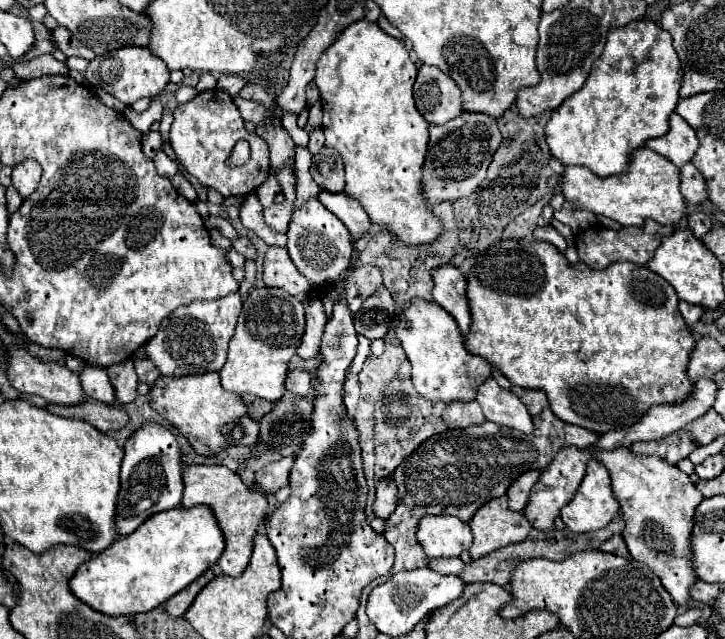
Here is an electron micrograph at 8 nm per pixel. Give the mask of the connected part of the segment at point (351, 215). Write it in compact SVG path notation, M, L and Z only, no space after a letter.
M321 190L319 200L329 212L333 212L347 226L347 230L351 232L353 238L359 240L369 230L369 226L371 226L369 216L365 214L365 210L359 206L359 202L355 198L347 196L345 192L329 194L329 190Z

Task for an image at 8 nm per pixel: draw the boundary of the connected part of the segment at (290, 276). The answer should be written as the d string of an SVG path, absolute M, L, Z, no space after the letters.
M269 246L267 254L265 254L263 282L267 286L287 290L297 300L305 300L311 290L307 278L303 278L303 274L299 274L299 270L293 266L287 250L279 248L279 246Z

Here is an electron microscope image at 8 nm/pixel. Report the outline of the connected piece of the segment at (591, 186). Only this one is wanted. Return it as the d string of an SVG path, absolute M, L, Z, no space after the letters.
M647 146L633 150L629 156L629 168L621 174L601 178L589 168L567 166L561 176L561 186L565 200L575 204L575 208L607 216L621 226L643 226L647 218L675 226L687 208L685 198L679 192L679 168Z

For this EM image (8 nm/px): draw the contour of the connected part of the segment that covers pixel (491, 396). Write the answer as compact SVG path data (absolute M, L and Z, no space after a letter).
M487 378L479 386L475 400L481 404L483 414L489 422L515 428L525 434L533 430L531 414L527 412L525 404L521 404L511 390L503 390L493 378Z

